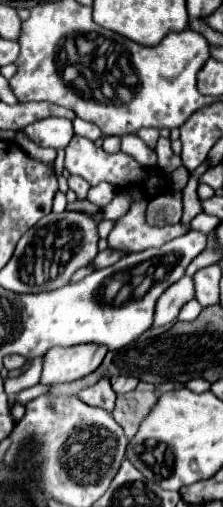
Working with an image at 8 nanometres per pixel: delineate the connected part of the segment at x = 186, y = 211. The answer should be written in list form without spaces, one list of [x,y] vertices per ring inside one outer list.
[[[206,162],[191,173],[188,184],[183,189],[183,215],[182,224],[189,223],[196,215],[202,212],[202,207],[197,194],[199,178],[206,172]]]

